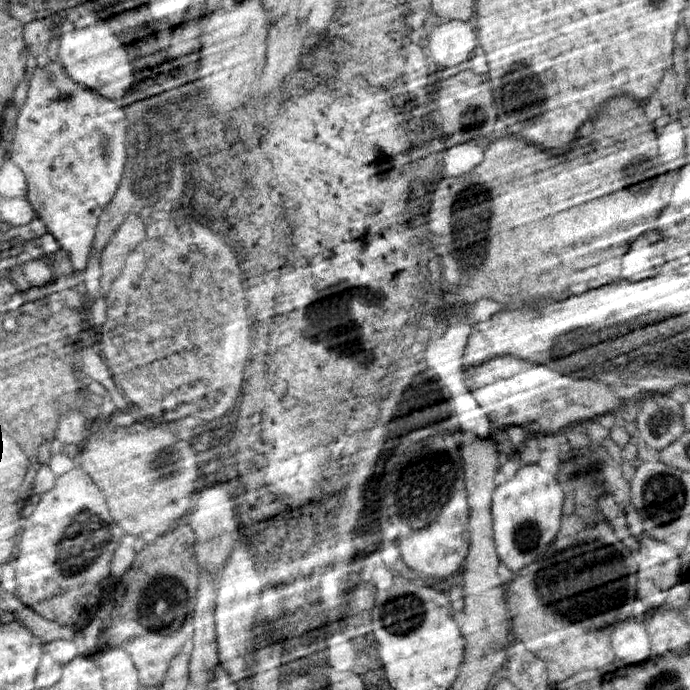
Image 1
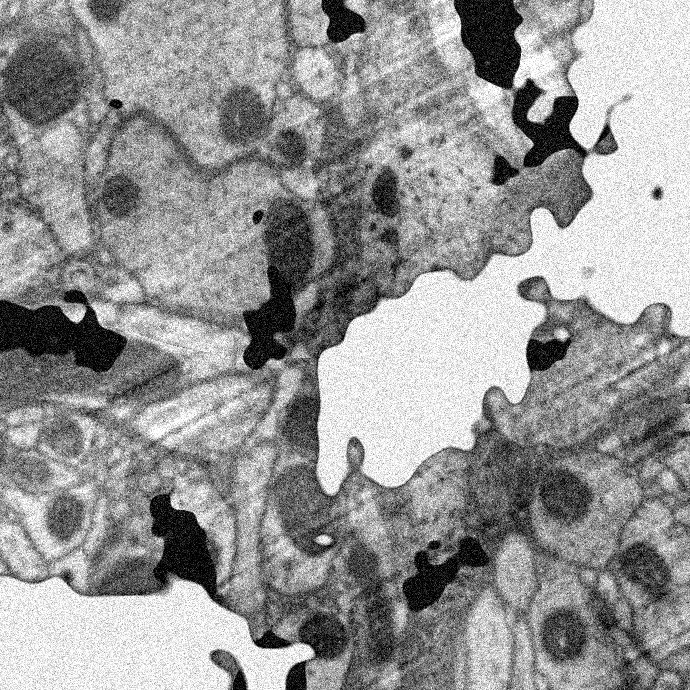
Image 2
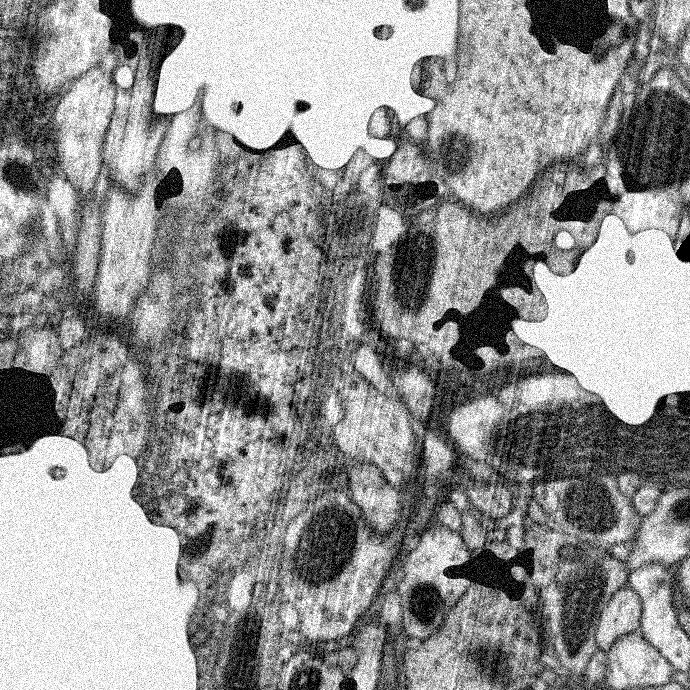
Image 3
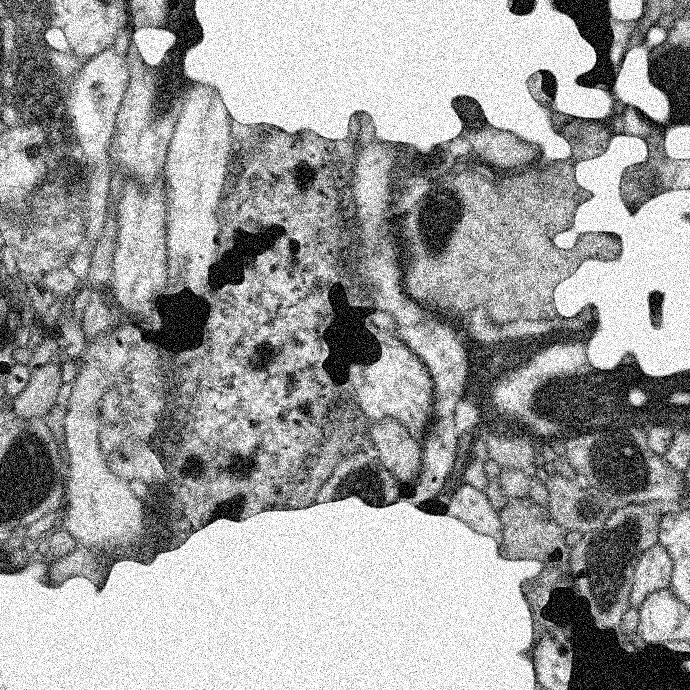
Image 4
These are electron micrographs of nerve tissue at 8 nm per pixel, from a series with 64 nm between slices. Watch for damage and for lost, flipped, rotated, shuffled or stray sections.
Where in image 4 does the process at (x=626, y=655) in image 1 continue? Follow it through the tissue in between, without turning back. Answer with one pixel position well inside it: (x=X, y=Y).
(x=561, y=661)

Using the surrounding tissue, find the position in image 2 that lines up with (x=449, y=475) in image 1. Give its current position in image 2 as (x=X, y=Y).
(x=279, y=498)

